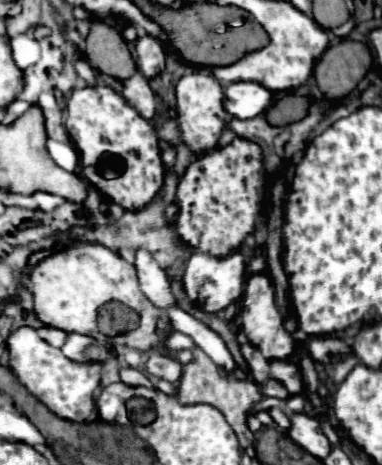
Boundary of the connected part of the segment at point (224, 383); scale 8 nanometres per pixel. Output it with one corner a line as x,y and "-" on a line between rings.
194,347
192,351
194,351
194,361
184,365
184,373
182,373
182,379
178,383
178,401
182,405
206,403
206,405
216,407
226,417
230,427
234,429
234,433
236,433
236,437
240,441
240,449
248,449
254,443
254,433
248,429
246,417
254,411
254,407
264,397
260,393
260,387
258,387
256,397
254,397
254,387
250,387
248,381
240,381
240,379
234,379
234,377
224,377
224,373
216,365
212,365
210,357
204,355
202,349

